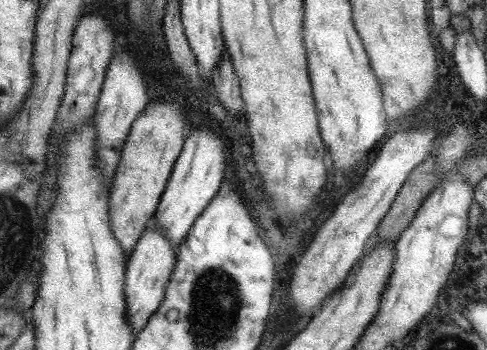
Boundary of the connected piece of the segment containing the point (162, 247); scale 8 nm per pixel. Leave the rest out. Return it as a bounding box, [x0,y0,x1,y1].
[125,217,176,332]

